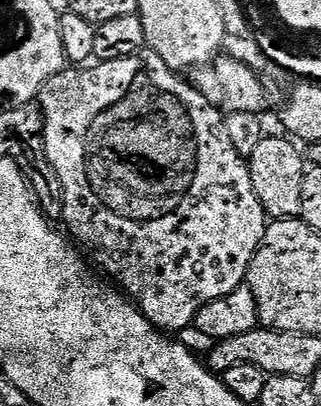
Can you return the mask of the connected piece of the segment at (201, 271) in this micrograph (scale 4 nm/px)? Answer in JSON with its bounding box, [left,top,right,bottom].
[38,50,270,334]

